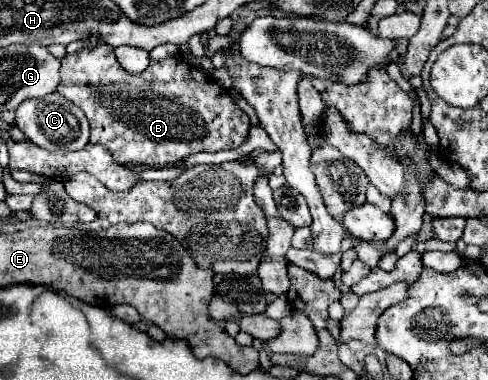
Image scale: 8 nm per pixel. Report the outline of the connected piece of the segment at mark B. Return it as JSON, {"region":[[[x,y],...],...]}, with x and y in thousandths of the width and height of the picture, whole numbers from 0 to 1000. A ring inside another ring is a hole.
{"region":[[[207,113],[195,129],[166,129],[125,155],[125,218],[117,239],[174,292],[186,329],[182,371],[219,382],[219,392],[252,434],[338,439],[338,434],[359,434],[375,413],[395,403],[477,392],[506,366],[506,350],[514,334],[506,297],[477,271],[469,245],[449,218],[428,213],[416,187],[391,176],[371,150],[309,161],[301,187],[293,187],[289,197],[268,197],[252,187],[244,161],[236,155],[232,124],[219,124],[215,113]],[[240,287],[248,287],[260,303],[260,318],[236,303]]]}

